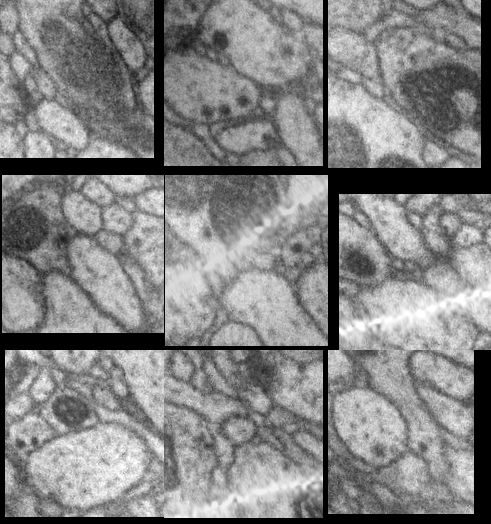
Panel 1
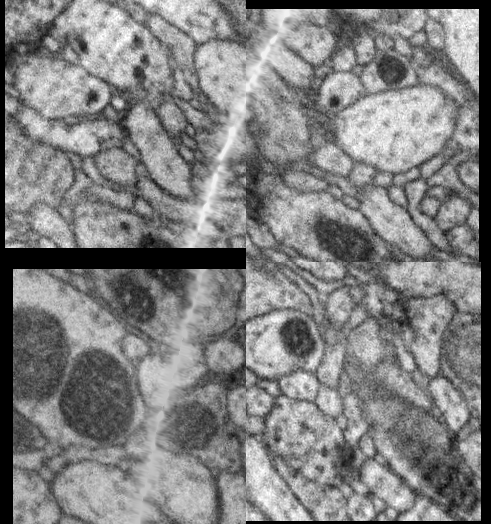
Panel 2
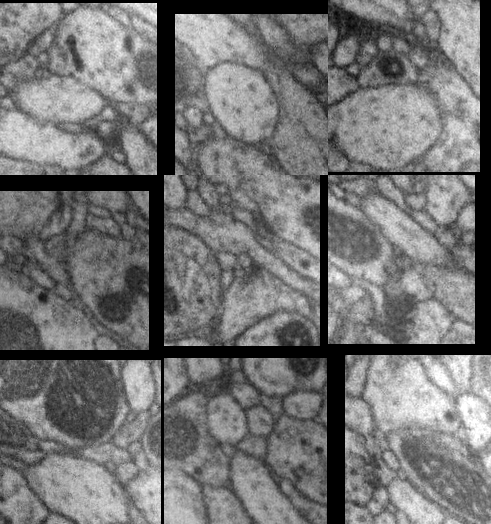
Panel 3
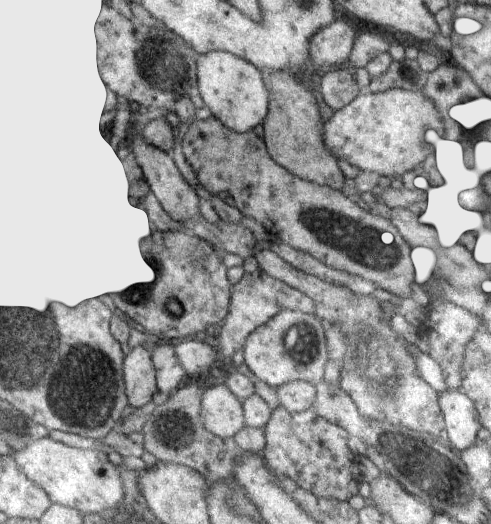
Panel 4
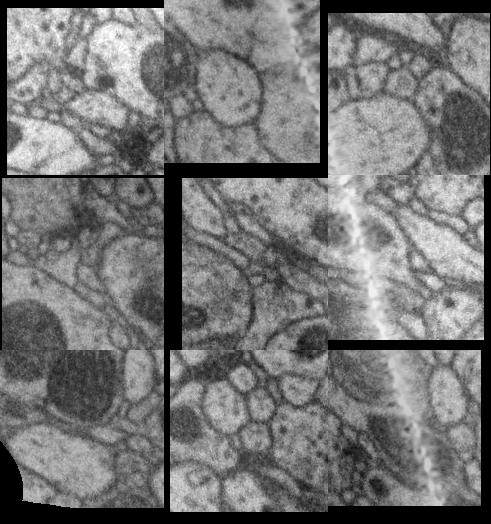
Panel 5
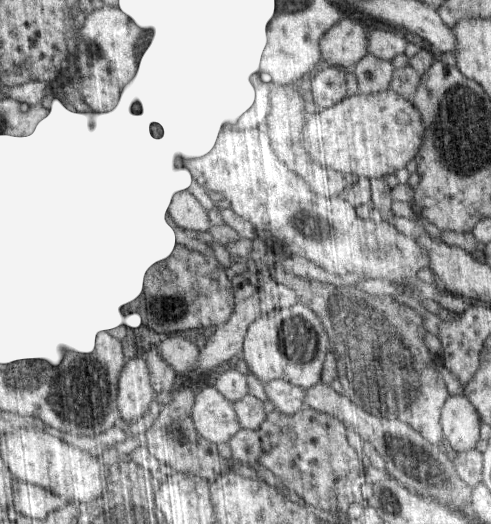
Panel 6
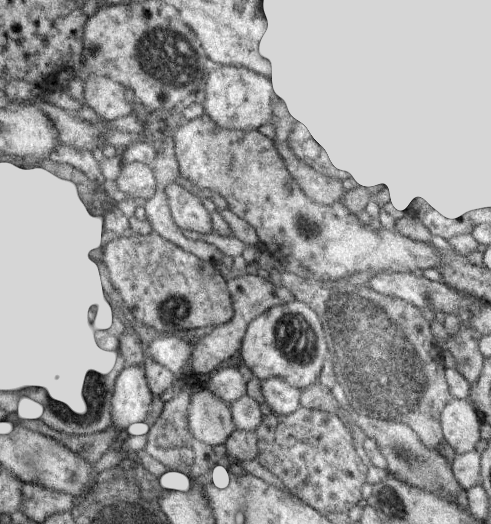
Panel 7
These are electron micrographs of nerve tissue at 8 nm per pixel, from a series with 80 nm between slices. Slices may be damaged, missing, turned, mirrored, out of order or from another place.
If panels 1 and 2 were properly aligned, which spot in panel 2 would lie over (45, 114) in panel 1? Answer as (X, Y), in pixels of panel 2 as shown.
(368, 472)

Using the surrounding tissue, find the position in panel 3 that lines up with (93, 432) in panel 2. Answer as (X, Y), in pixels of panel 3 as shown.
(79, 429)

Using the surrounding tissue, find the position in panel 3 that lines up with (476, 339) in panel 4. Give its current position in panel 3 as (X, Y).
(460, 333)

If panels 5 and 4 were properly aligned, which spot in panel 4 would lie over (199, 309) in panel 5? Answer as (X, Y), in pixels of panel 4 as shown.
(179, 300)

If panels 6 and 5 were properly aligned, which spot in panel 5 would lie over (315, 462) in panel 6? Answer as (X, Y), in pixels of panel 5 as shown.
(322, 456)

